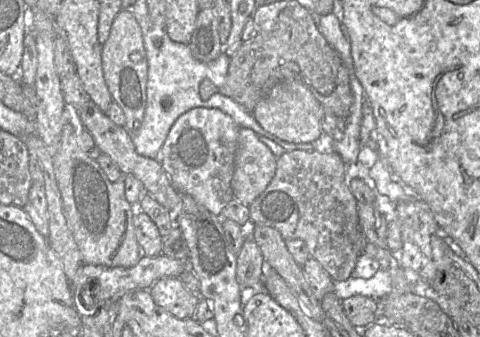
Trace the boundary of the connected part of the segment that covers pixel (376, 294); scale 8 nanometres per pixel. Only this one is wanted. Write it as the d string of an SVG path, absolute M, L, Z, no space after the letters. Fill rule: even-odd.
M382 268L369 279L351 277L346 281L334 281L334 292L341 300L353 295L379 300L393 291L391 276Z

